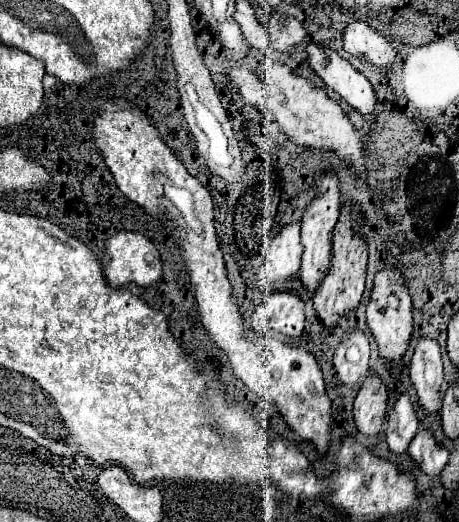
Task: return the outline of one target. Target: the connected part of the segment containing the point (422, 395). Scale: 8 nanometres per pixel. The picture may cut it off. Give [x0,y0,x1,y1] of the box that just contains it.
[409,334,443,414]

